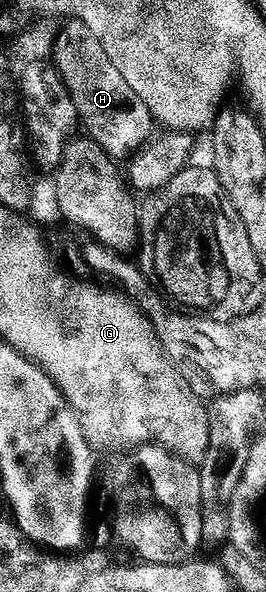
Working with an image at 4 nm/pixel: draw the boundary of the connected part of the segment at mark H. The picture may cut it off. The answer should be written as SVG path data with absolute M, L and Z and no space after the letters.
M81 18L71 19L64 19L60 23L64 24L60 26L59 32L57 28L54 33L50 59L73 98L82 131L97 141L108 156L130 157L138 153L152 135L151 112L145 102L141 102L141 98L137 98L137 94L129 90L129 82L125 82L125 77L119 73L117 66L109 62L109 54L105 54L101 42L97 42L97 38L89 34L89 26L85 26Z

